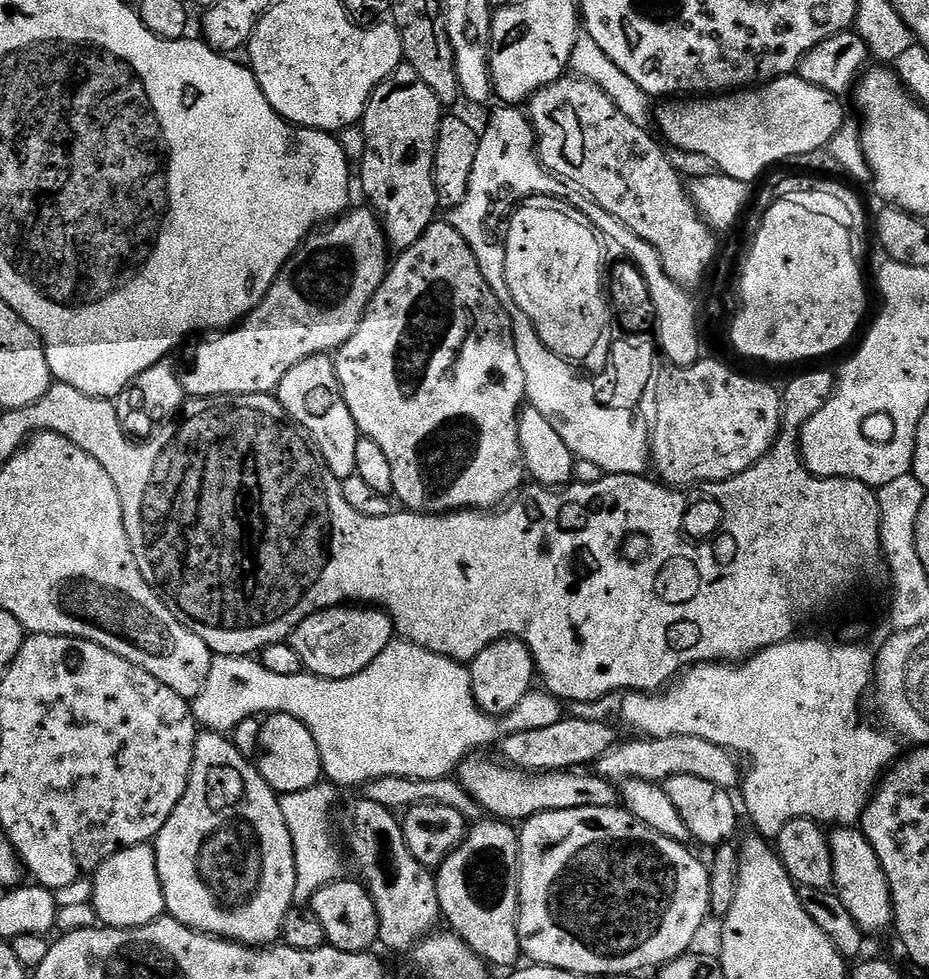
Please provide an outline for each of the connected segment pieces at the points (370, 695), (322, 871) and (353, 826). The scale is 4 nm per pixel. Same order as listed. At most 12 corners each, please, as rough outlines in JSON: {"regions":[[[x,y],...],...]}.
{"regions":[[[399,638],[350,678],[213,655],[190,703],[231,733],[285,712],[344,788],[452,776],[562,718],[480,711],[471,671]],[[327,782],[280,796],[294,842],[293,905],[345,875]],[[357,798],[338,824],[378,912],[411,953],[442,920],[435,875],[393,809]]]}

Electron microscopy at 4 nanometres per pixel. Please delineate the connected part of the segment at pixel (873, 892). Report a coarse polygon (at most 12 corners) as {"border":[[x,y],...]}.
{"border":[[856,826],[828,836],[832,883],[861,932],[893,927],[892,895]]}

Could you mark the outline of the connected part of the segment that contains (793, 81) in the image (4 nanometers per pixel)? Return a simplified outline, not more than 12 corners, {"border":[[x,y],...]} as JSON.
{"border":[[801,76],[654,112],[730,178],[828,148],[841,101]]}

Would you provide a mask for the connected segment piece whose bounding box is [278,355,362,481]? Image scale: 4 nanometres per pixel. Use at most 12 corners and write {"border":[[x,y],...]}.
{"border":[[327,355],[298,362],[278,399],[340,481],[362,437]]}

